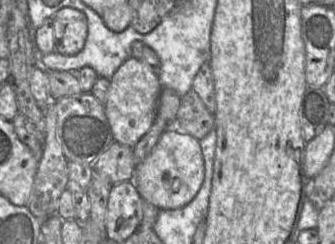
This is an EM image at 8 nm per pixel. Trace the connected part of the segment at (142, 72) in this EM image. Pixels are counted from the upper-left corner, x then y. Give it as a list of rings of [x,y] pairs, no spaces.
[[[129,57],[110,79],[104,105],[114,141],[131,148],[149,131],[157,114],[161,92],[158,76],[141,60]]]

